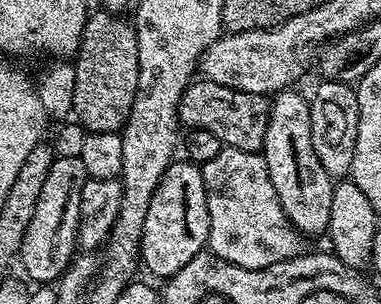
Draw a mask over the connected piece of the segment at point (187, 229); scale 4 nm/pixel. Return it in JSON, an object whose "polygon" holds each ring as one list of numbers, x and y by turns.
{"polygon":[[187,158,173,159,162,174,154,198,150,198,150,210,146,210,146,226,142,226,140,260,156,276,171,278,194,258,205,251,210,230,210,214,206,206,206,182,204,169]]}

